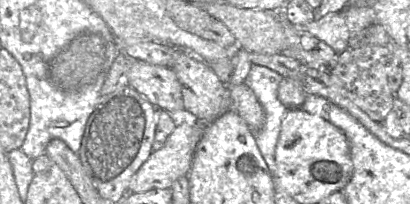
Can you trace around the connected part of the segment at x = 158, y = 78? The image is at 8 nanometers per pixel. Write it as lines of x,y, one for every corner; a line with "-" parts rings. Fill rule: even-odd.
134,60
127,78
128,84
157,108
184,110
181,86
172,68

